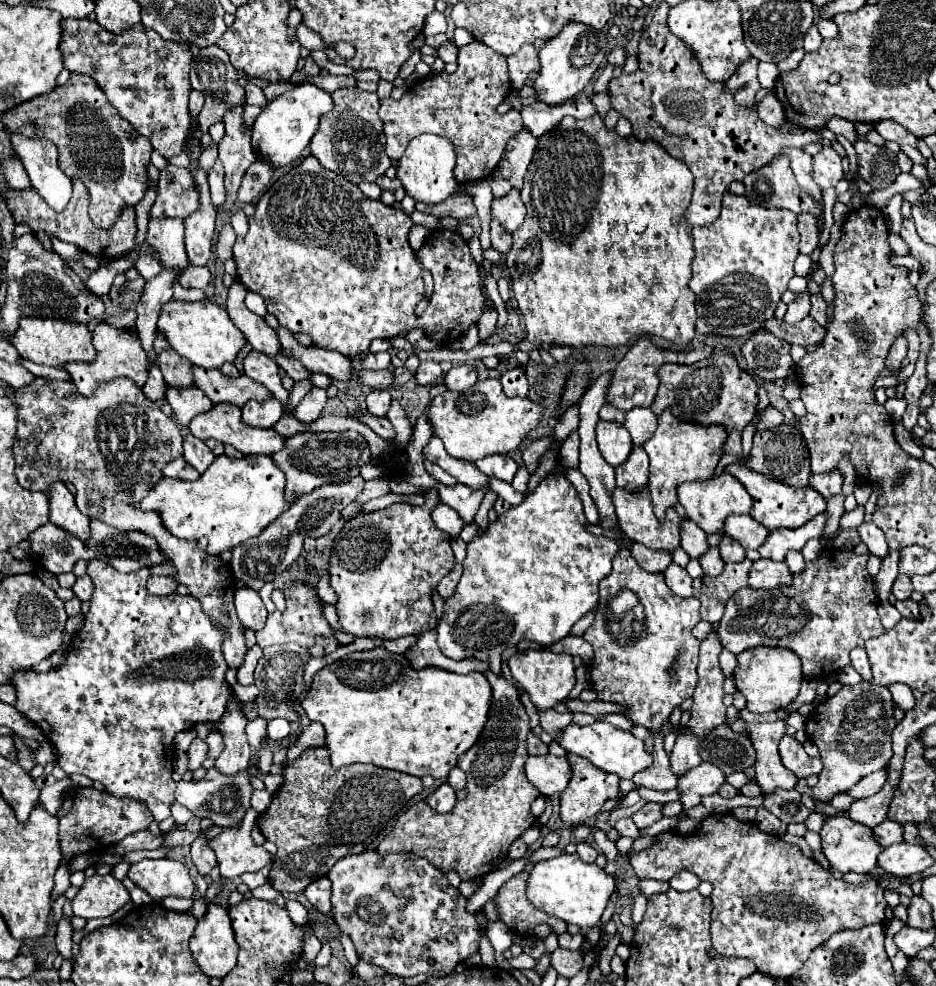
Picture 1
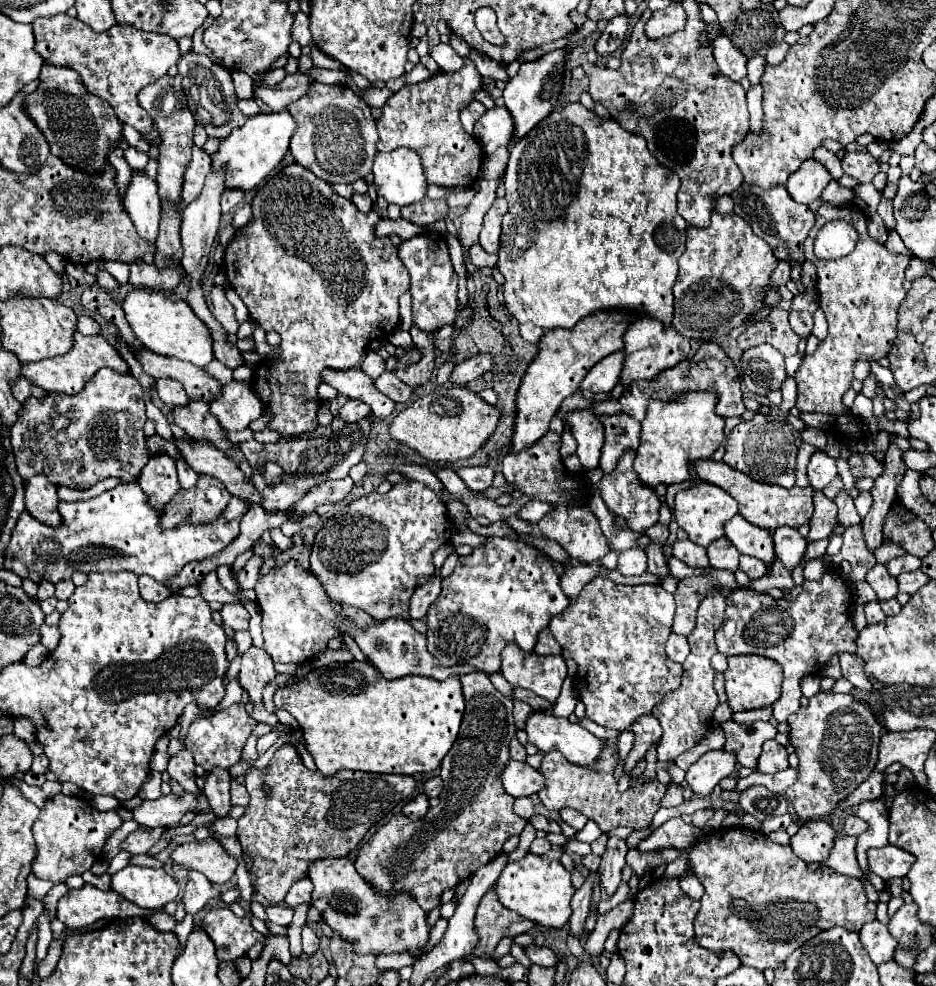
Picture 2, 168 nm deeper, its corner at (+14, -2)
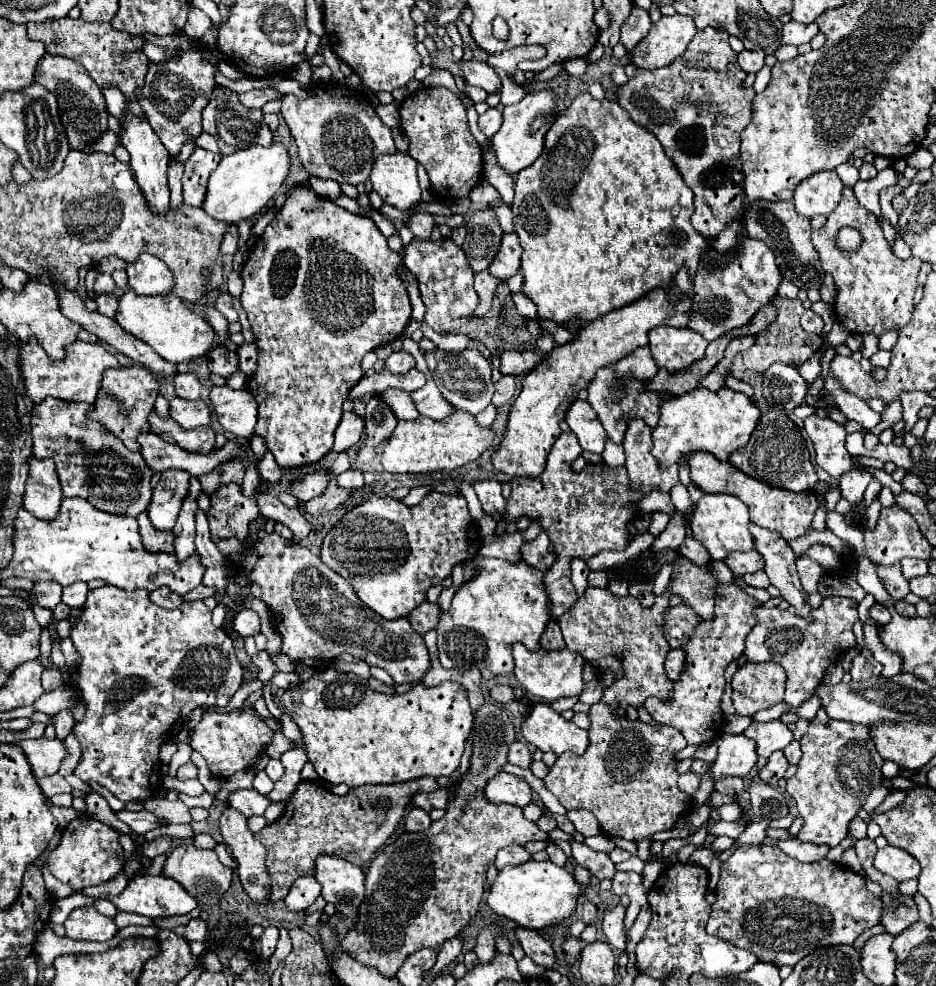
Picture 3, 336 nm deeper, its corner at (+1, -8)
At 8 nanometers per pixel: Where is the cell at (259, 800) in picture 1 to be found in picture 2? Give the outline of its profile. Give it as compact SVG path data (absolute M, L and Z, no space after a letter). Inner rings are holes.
M233 780L233 784L231 784L231 804L233 806L243 806L243 808L249 804L247 788L243 784L239 784L237 780Z

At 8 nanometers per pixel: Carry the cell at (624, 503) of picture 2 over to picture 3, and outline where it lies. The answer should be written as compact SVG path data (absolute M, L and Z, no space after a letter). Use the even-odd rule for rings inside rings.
M634 418L624 434L622 446L626 452L626 470L634 490L650 494L654 488L670 492L678 484L678 466L660 468L652 456L652 428L642 418Z

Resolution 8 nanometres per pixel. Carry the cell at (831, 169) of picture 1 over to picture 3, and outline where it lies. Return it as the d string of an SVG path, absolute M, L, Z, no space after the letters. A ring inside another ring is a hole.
M822 172L806 178L806 182L798 184L794 192L794 205L798 214L812 218L812 216L828 216L840 202L842 194L842 180L836 172Z

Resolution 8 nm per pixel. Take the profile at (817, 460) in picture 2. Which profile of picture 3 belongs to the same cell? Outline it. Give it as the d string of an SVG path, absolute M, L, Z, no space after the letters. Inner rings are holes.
M808 416L804 428L814 444L816 464L832 478L838 478L838 474L844 474L854 466L852 456L846 450L846 430L842 424L830 418Z

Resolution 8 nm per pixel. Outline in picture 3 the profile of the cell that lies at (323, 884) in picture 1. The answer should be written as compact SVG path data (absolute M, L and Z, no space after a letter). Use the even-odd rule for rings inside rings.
M302 876L292 884L290 892L284 898L284 904L288 906L288 910L304 912L318 896L320 896L320 886L318 886L316 878L314 876Z

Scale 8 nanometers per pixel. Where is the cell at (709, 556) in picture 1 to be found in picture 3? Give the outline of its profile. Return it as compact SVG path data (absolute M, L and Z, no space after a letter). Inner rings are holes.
M686 538L680 546L678 552L686 558L690 558L692 562L710 562L710 556L706 554L706 548L702 544L698 544L694 538Z

